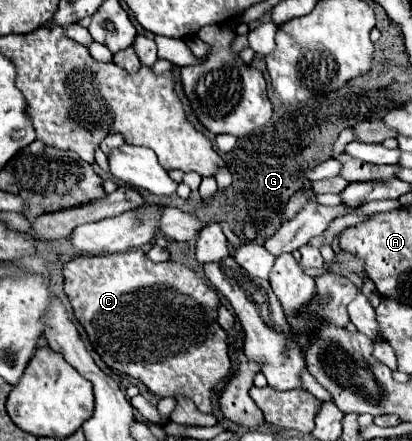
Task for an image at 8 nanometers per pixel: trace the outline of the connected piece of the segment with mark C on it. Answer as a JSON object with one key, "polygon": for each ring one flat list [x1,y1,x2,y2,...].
{"polygon":[[142,250,72,258,64,264,64,278,64,292,74,316,108,368,140,380,160,398,184,394,200,412,212,412,212,388,230,372,228,336,216,320,220,298,212,286,206,286,200,276,180,262,150,262]]}

